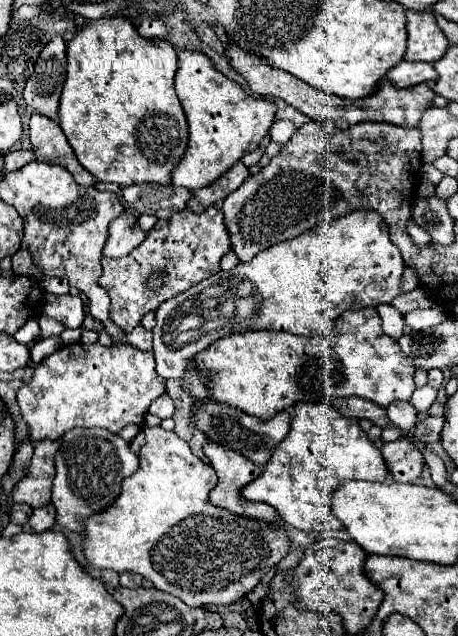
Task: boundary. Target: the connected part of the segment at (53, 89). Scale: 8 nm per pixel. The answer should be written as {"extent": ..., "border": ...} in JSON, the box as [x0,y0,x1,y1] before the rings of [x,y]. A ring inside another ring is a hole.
{"extent":[24,35,66,121],"border":[[[58,35],[54,37],[40,53],[38,61],[36,61],[36,69],[32,73],[32,77],[26,81],[24,87],[24,101],[28,107],[32,107],[36,113],[56,121],[58,117],[58,101],[60,101],[60,91],[66,79],[66,41]]]}

